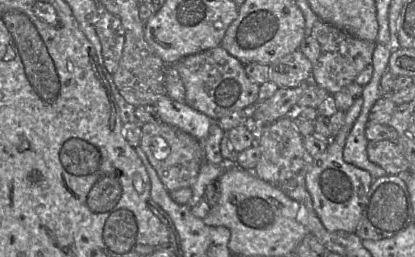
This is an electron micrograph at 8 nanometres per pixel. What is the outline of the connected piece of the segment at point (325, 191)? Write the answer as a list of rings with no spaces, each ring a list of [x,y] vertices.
[[[363,96],[358,98],[346,112],[343,126],[337,136],[328,141],[327,149],[321,155],[313,157],[313,163],[306,175],[306,187],[312,197],[315,212],[330,232],[355,233],[366,205],[366,197],[374,180],[368,171],[346,163],[343,159],[346,139],[362,106]]]

